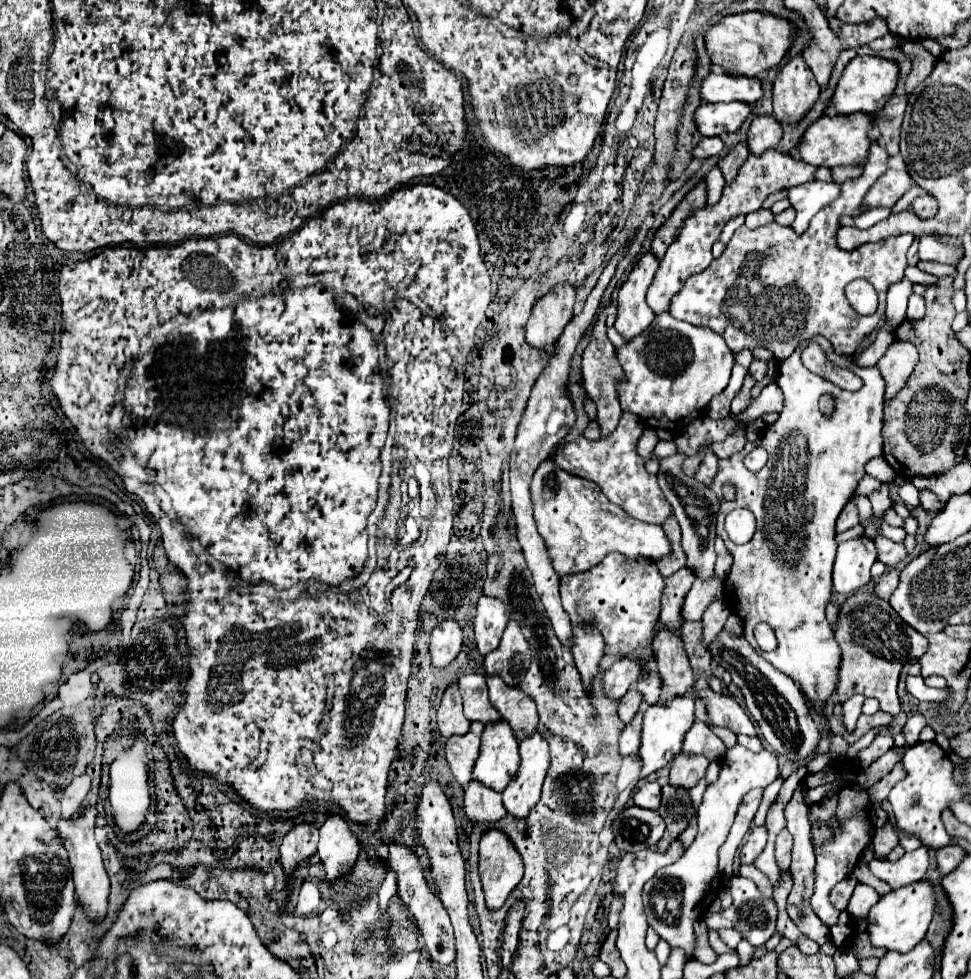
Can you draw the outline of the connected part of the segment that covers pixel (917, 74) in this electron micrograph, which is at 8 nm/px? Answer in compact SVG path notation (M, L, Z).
M904 40L902 48L912 58L912 72L908 74L908 80L906 80L906 88L908 92L912 92L914 86L918 86L922 80L926 80L926 76L930 76L930 72L934 70L936 58L930 52L926 52L922 44L916 40Z

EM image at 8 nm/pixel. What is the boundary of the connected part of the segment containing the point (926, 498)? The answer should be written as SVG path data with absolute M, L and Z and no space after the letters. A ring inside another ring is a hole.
M922 490L920 496L922 496L922 508L928 510L928 512L932 512L932 514L936 514L946 504L934 492L928 492L928 490Z

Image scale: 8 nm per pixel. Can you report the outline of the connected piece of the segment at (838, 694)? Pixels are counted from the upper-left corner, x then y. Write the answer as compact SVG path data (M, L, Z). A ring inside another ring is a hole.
M856 592L842 604L840 618L834 626L834 634L842 650L842 666L838 690L832 694L830 702L844 704L850 696L864 694L868 698L876 698L880 702L880 710L896 716L900 712L900 700L896 694L900 670L904 662L916 660L926 652L926 636L910 628L910 624L906 624L886 600L870 592ZM876 654L892 656L892 660Z

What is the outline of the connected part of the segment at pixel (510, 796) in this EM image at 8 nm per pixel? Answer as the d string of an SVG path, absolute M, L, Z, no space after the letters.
M536 730L526 740L520 740L520 756L522 762L516 776L502 792L508 814L516 818L524 818L540 800L542 782L550 762L550 746L546 744L546 738Z

